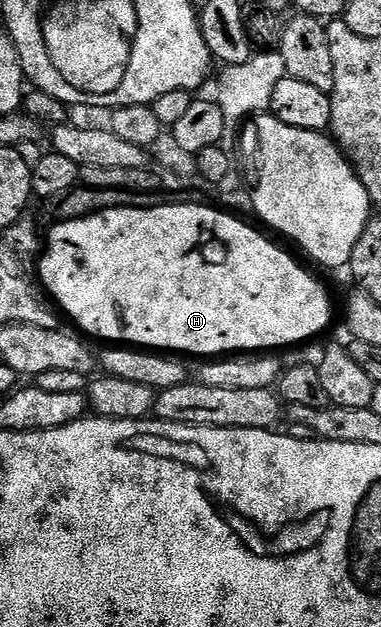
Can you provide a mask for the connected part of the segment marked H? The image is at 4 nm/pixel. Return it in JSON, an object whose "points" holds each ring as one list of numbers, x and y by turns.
{"points":[[207,204,193,206,161,206,160,208,110,208,104,212,94,212,92,216,82,216,76,220,61,220,51,233,46,233,45,247,37,260,39,276,47,287,47,292,63,307,62,315,72,320,80,333,100,336,107,342,122,342,127,346,138,346,143,350,166,350,171,354,192,352,203,358,219,358,224,354,259,354,264,350,279,350,302,340,319,336,331,324,331,300,327,292,286,252,271,240,266,240,255,228,250,228,243,220,218,212]]}

